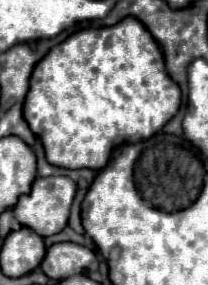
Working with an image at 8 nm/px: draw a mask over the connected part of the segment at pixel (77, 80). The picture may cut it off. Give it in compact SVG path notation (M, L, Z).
M125 18L109 28L79 30L63 44L51 48L31 74L31 88L25 96L23 118L27 120L31 132L43 142L49 164L59 168L101 170L109 162L115 146L151 138L177 114L179 104L181 90L167 76L157 42L139 20Z

